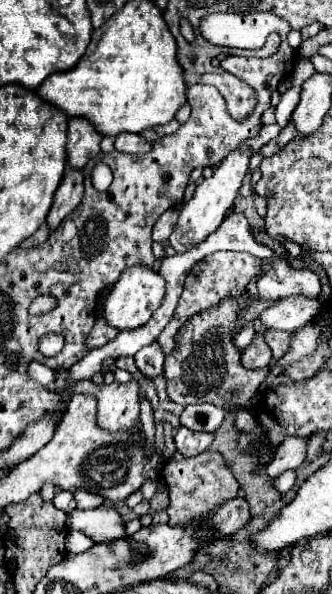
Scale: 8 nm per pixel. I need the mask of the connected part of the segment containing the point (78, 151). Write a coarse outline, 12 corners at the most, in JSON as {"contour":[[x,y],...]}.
{"contour":[[84,117],[68,121],[68,165],[100,153],[102,133]]}

